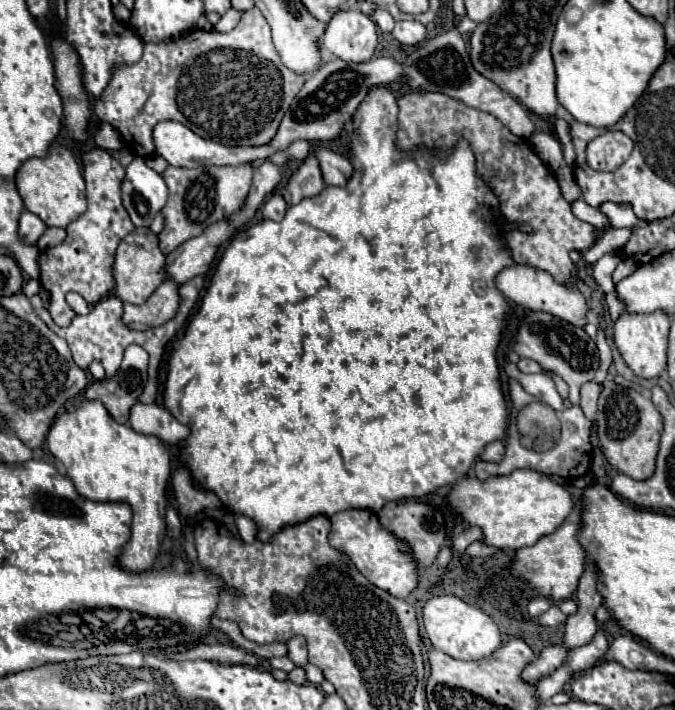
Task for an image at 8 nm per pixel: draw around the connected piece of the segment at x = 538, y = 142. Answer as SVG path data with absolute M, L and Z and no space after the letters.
M536 131L536 133L530 137L530 143L532 143L534 151L538 153L538 157L540 157L552 171L556 171L556 169L562 165L562 161L564 161L564 159L562 159L562 145L560 145L560 141L558 141L556 137Z

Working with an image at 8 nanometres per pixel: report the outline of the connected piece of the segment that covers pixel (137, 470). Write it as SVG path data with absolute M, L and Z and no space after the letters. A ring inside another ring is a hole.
M82 401L54 421L48 433L50 453L64 463L76 491L90 501L124 501L132 507L132 537L118 555L118 567L142 573L154 569L166 535L166 485L170 479L170 453L154 435L136 433L118 425L100 401Z

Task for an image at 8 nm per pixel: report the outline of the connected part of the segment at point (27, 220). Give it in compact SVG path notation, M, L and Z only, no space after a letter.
M22 211L20 221L18 221L18 237L22 243L26 245L36 245L36 241L40 239L40 235L44 233L46 225L42 223L40 217L36 217L30 211Z

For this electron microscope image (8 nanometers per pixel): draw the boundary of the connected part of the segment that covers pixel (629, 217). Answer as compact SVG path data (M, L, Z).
M606 201L598 207L610 221L610 227L618 229L618 227L634 227L638 225L638 217L634 215L634 211L630 209L630 205L614 205L614 201Z

